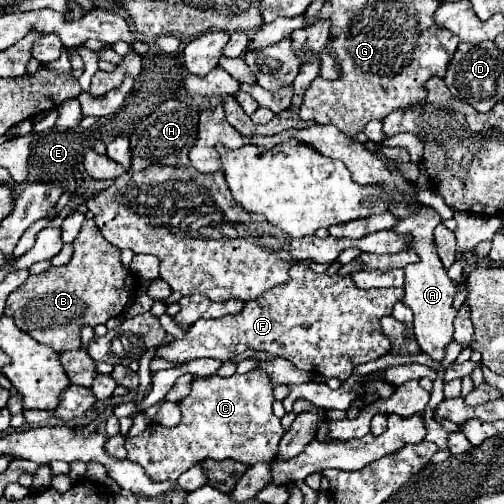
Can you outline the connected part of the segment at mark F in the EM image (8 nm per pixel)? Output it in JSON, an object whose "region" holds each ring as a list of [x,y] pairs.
{"region":[[[295,262],[289,268],[287,282],[245,302],[241,312],[217,320],[197,320],[183,340],[161,346],[157,356],[171,362],[189,362],[193,358],[217,358],[225,362],[245,350],[259,350],[285,358],[299,370],[345,382],[357,366],[389,354],[391,342],[381,332],[379,322],[383,316],[391,316],[393,306],[403,300],[405,290],[363,290],[355,286],[349,274],[329,276],[311,272],[311,262]]]}

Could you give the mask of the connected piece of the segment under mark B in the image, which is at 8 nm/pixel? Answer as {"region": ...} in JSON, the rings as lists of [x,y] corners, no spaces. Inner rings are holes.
{"region":[[[91,218],[83,222],[73,246],[75,254],[67,266],[29,276],[25,284],[9,294],[5,306],[5,316],[11,316],[25,334],[59,354],[81,346],[79,332],[83,326],[107,324],[109,318],[117,318],[135,290],[131,272],[121,264],[121,250],[105,242]]]}

